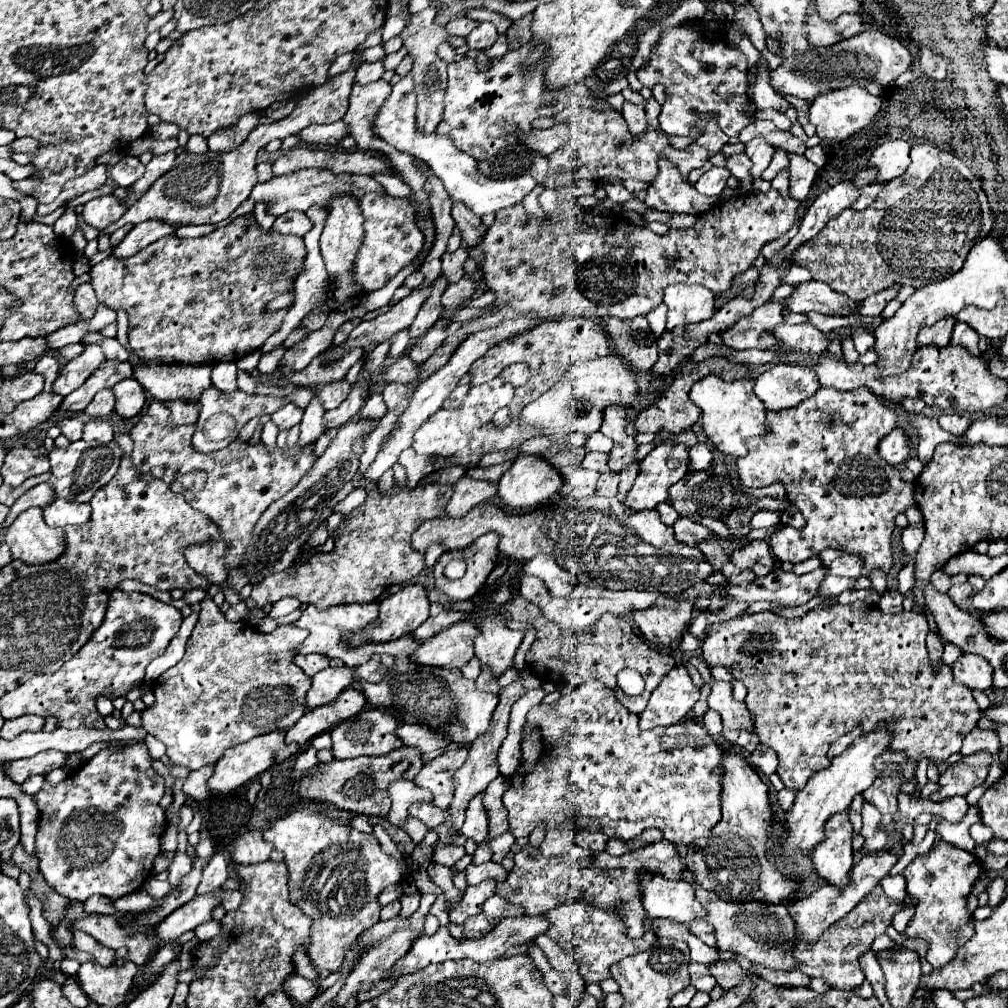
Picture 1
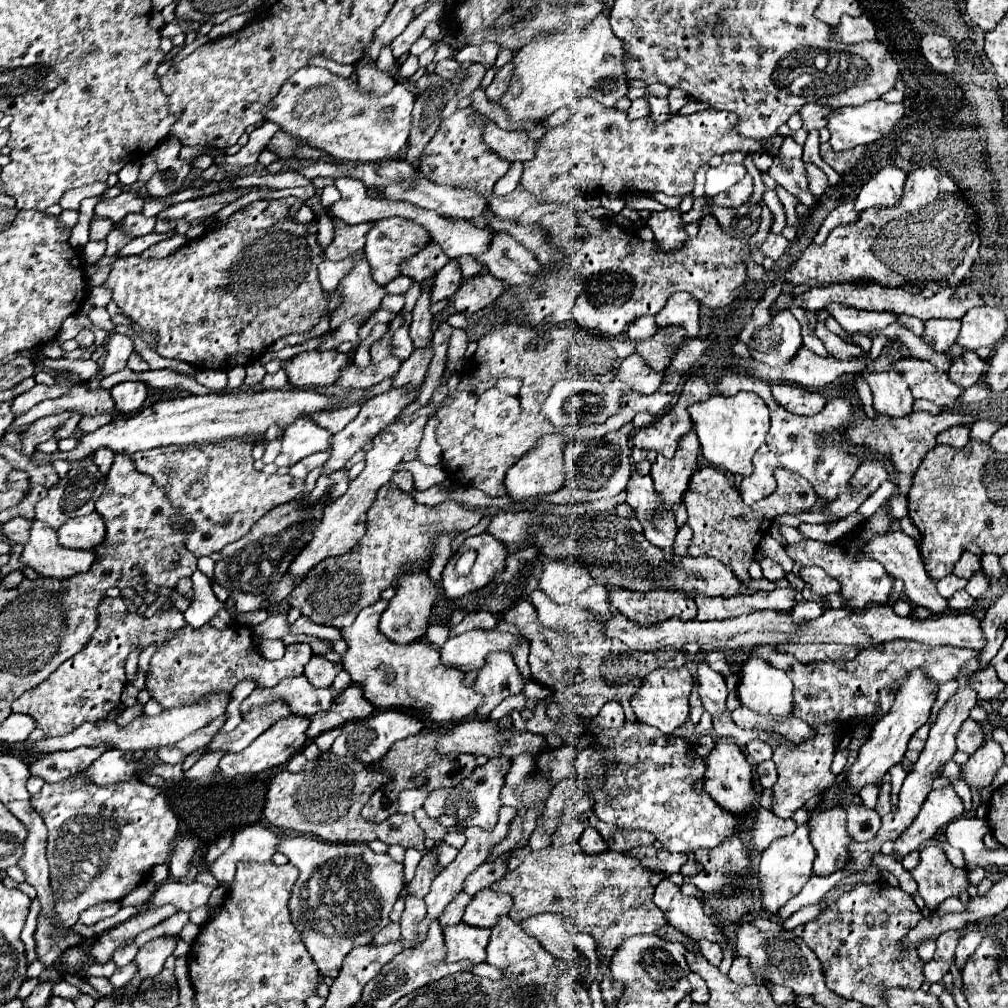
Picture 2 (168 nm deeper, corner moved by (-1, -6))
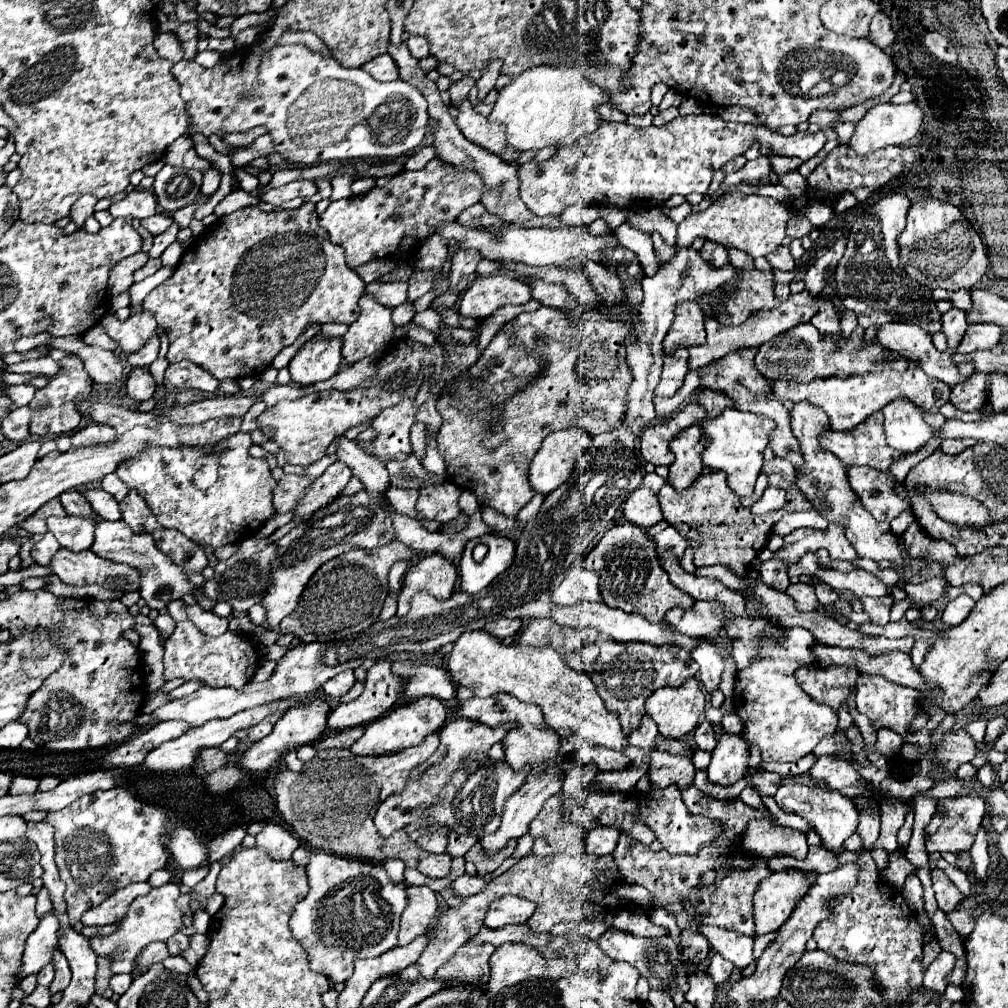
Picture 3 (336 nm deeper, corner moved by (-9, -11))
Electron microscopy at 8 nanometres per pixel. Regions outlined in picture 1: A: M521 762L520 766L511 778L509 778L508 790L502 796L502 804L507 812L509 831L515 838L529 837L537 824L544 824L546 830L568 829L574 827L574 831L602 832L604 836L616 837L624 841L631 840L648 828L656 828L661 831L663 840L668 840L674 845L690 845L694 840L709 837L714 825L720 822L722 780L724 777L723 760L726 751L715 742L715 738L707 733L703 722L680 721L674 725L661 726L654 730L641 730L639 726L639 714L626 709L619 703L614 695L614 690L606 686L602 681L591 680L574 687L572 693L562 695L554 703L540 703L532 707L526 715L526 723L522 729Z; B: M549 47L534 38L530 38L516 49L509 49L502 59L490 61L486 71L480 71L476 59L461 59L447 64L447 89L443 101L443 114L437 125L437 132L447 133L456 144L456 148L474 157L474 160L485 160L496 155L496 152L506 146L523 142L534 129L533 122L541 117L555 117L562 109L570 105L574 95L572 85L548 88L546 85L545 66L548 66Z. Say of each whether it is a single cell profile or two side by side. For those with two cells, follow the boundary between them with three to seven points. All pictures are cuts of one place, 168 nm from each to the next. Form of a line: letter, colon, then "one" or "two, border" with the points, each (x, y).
A: one
B: one

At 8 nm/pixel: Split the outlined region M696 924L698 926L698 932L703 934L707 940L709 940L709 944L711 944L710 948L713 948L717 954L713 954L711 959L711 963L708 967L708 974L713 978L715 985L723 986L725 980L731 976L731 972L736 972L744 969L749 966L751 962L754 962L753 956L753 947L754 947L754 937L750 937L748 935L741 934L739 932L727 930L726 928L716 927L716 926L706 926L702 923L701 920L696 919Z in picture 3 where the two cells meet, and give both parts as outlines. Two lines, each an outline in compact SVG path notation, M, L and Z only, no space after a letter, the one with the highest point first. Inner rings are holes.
M696 919L698 932L703 934L715 952L729 960L740 971L754 962L754 937L716 926L706 926Z
M713 954L713 957L710 958L711 963L708 967L708 974L713 978L715 985L723 986L725 980L731 976L731 972L736 972L736 966L725 960L721 954Z

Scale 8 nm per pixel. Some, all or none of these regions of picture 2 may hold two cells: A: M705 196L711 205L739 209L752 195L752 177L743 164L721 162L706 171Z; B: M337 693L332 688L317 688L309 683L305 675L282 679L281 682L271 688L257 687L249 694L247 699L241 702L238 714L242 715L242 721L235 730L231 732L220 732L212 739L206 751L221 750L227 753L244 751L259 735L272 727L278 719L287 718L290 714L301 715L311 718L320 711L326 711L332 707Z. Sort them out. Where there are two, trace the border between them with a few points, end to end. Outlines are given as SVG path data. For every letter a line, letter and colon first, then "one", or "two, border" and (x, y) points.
A: two, border (748, 175), (739, 179), (726, 190), (711, 195), (708, 198)
B: two, border (291, 713), (284, 703), (274, 701), (264, 706), (254, 707), (242, 716)

